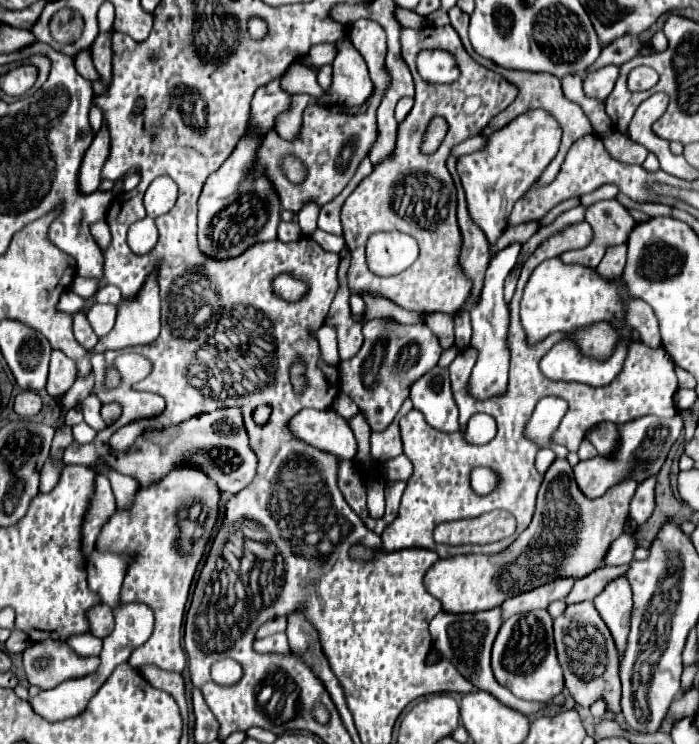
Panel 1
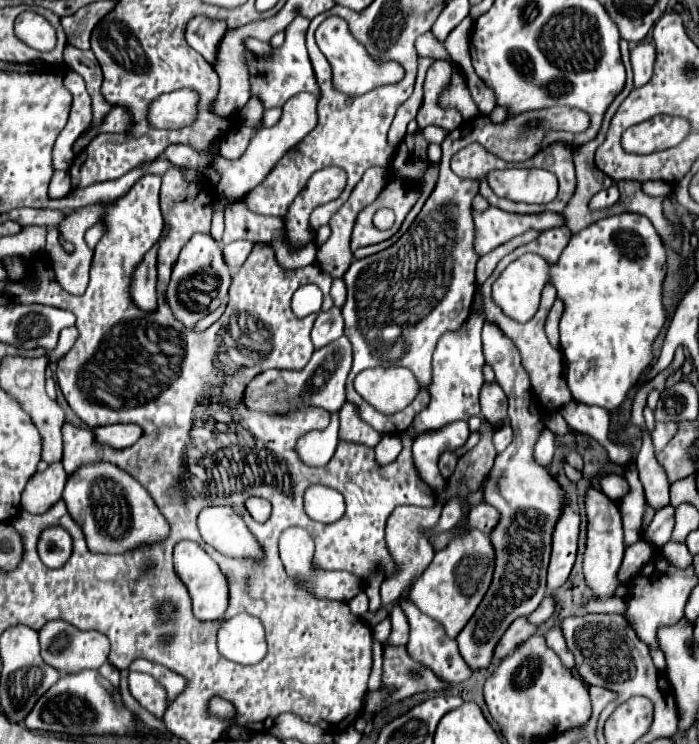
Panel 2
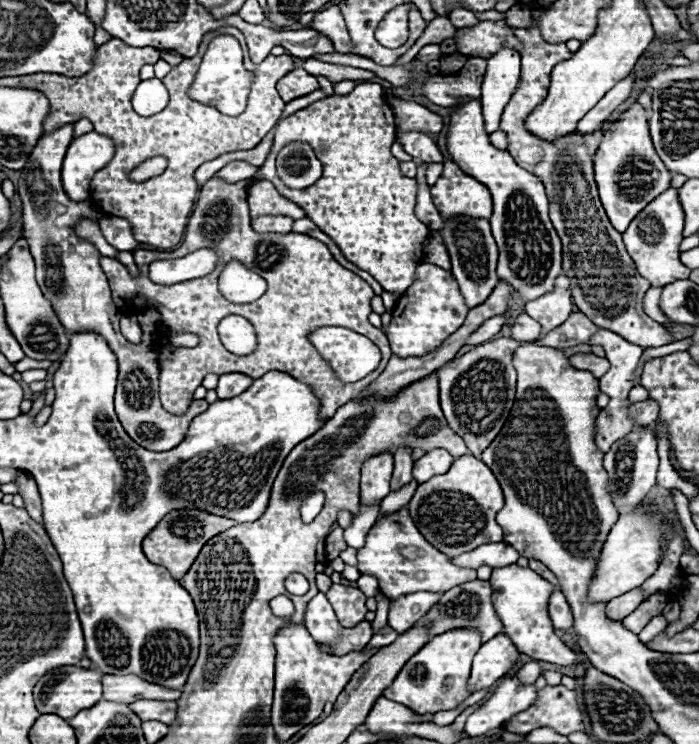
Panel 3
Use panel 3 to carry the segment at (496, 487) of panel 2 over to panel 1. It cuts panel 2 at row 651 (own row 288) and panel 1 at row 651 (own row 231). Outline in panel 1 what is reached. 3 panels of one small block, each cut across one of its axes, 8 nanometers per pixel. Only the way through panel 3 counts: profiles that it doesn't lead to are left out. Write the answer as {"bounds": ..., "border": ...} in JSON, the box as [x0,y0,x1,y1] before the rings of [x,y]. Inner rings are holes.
{"bounds":[430,608,548,714],"border":[[[492,608],[492,610],[484,610],[484,612],[476,612],[476,614],[448,614],[448,612],[438,612],[432,620],[430,626],[430,634],[434,640],[434,648],[442,652],[442,656],[446,656],[456,670],[470,680],[478,690],[486,690],[492,696],[496,696],[502,704],[522,712],[522,714],[534,714],[544,710],[548,704],[542,702],[526,702],[526,700],[518,700],[510,694],[510,690],[506,690],[504,686],[500,686],[492,674],[490,668],[490,650],[492,650],[492,642],[498,634],[498,628],[502,626],[502,618],[500,618],[500,608]],[[440,638],[440,642],[438,642]]]}

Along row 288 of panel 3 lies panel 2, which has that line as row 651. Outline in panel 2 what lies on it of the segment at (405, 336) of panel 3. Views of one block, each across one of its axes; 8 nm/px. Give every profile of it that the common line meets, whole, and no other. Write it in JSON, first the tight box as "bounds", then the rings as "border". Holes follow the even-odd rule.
{"bounds":[400,586,472,684],"border":[[[410,586],[402,592],[400,596],[400,608],[404,610],[406,618],[408,618],[408,624],[410,624],[410,638],[408,638],[408,644],[406,644],[406,650],[408,654],[420,662],[422,666],[430,668],[440,680],[448,682],[448,684],[458,684],[458,682],[464,682],[466,678],[472,676],[472,668],[466,666],[464,658],[460,656],[458,652],[458,646],[456,646],[456,640],[448,638],[446,630],[442,628],[440,622],[436,622],[434,618],[422,614],[410,600],[408,600],[408,592],[410,592]]]}

